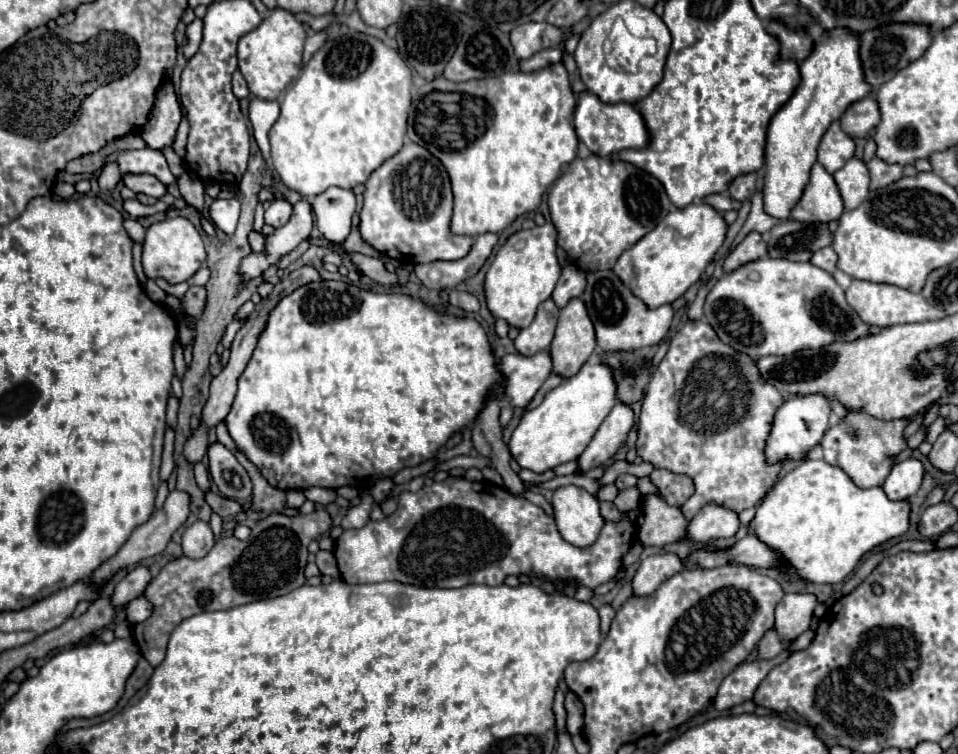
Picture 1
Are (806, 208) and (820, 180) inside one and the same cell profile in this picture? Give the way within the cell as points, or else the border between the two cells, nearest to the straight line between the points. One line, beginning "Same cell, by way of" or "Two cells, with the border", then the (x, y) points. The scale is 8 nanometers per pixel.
Same cell, by way of (810, 194)

